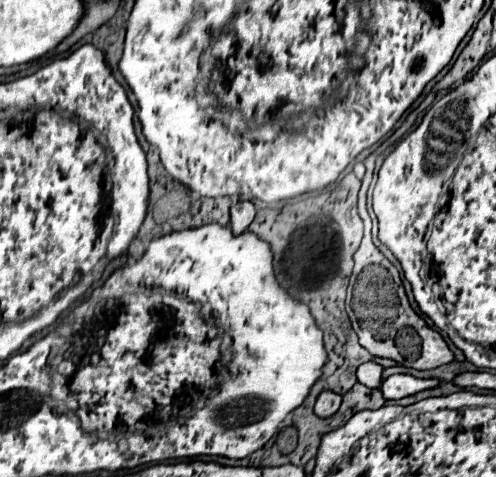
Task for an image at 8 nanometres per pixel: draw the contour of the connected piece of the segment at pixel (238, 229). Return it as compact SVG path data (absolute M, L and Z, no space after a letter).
M248 200L236 202L236 204L230 208L230 228L232 228L232 232L234 232L234 234L246 232L248 226L252 224L254 216L256 216L256 208L254 208L252 202L248 202Z

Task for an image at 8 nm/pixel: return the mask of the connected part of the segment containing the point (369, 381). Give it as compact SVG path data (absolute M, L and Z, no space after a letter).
M370 360L370 362L364 362L364 364L360 364L360 368L358 368L358 380L362 382L362 384L366 384L368 388L378 388L380 386L380 382L382 382L382 366L380 364L376 364L374 360Z

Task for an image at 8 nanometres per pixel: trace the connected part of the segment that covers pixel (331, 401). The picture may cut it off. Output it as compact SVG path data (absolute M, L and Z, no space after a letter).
M322 390L320 396L318 396L318 400L316 400L314 412L318 416L322 416L322 418L328 418L328 416L332 416L338 410L340 402L342 402L342 396L340 394L336 394L332 390Z

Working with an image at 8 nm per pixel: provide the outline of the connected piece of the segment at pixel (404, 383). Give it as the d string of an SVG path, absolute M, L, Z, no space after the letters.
M394 374L382 382L382 394L386 400L400 400L408 394L416 394L420 390L434 388L438 384L440 384L440 380L436 380L436 378L420 380L420 378L414 378L410 374Z

